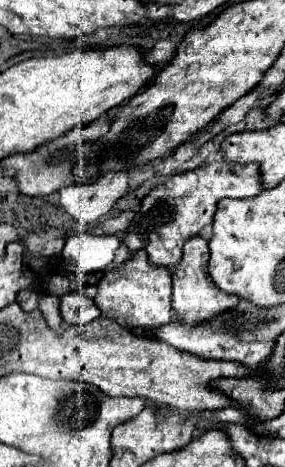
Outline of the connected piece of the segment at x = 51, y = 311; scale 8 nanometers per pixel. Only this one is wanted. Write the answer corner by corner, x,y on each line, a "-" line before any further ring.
41,294
41,298
39,298
39,310
45,312
45,318
49,320
49,326
51,326
55,332
61,332
59,296
55,296
55,294

